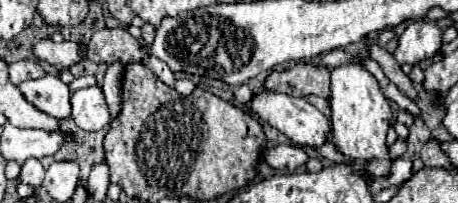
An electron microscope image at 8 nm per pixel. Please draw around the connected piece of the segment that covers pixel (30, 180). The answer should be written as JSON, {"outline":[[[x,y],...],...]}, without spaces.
{"outline":[[[29,159],[23,163],[21,167],[21,175],[19,175],[19,181],[21,183],[27,183],[31,187],[39,187],[43,183],[43,175],[45,175],[45,169],[41,165],[39,159]]]}

